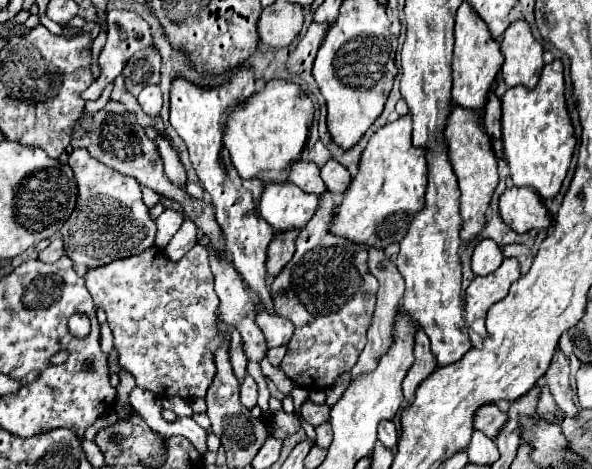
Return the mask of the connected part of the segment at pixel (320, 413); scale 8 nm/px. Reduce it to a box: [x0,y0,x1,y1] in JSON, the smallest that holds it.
[300,400,330,426]

